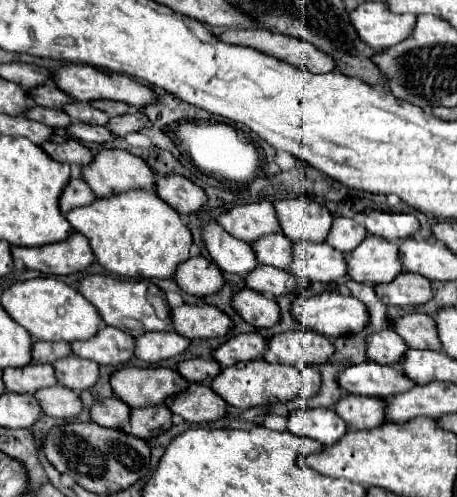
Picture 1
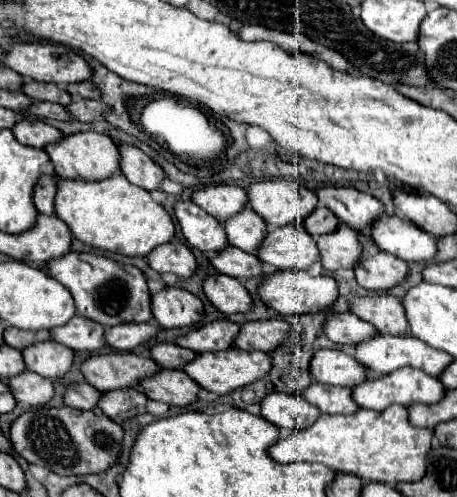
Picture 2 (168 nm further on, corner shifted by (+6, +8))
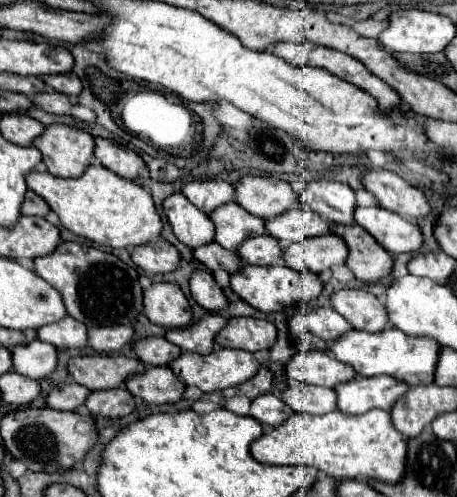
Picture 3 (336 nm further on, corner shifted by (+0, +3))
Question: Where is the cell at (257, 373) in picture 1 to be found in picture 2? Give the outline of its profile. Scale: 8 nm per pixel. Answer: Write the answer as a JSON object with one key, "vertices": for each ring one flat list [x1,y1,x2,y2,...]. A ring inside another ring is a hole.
{"vertices":[[229,348,229,350,221,350,221,352,201,352,195,356,195,360,191,360,189,364,185,364,185,370,189,378,193,378,201,388,215,392,215,394,229,394,237,388,243,388,247,384,251,384,253,380,259,380,261,376,265,376,265,372,269,372,269,356,257,350,239,350,239,348]]}

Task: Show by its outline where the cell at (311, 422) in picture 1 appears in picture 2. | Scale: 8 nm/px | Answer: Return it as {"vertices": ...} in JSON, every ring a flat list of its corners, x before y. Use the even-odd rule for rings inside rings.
{"vertices":[[285,392,267,394,259,406,261,406,261,416,267,422,287,432,295,428,307,428,319,416,317,408,313,408,309,402,305,402,295,394,285,394]]}

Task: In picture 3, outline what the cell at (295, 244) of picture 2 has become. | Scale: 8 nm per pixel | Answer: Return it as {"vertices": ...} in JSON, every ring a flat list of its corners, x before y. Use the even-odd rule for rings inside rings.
{"vertices":[[259,235,247,239,239,249,237,255,249,265,283,265,283,247,271,235]]}

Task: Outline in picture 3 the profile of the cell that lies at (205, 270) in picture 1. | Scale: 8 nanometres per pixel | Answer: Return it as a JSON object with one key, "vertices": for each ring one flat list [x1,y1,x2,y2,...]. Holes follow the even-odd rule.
{"vertices":[[157,239,151,241,151,245,141,245,131,253,133,261,151,275,159,275,159,273,171,273,179,267,181,263,181,255,179,251,165,239]]}

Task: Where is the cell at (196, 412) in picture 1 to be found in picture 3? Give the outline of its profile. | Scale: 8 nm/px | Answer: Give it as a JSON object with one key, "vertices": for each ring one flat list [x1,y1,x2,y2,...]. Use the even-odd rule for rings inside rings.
{"vertices":[[147,367,145,373,127,379,127,389,153,405,177,403,185,395,185,383,169,367]]}

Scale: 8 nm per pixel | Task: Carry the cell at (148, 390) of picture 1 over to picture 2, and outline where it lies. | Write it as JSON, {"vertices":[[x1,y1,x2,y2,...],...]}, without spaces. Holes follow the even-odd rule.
{"vertices":[[133,352,97,354,81,364,81,374,85,382,99,392,135,386,139,380,153,376,157,370,159,366,151,358]]}

